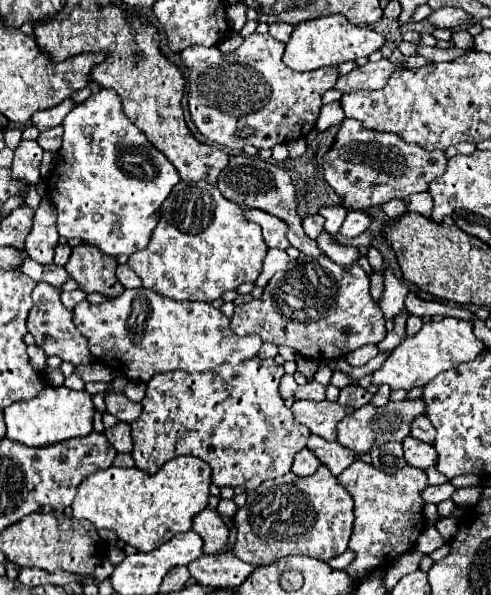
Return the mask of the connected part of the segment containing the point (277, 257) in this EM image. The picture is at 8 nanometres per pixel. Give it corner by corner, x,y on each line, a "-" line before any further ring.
270,248
268,254
266,254
266,258
264,258
264,270
262,270
262,274
258,276
256,286
258,286
258,288
266,288
266,284
270,282
270,278
272,278
278,270
286,268
288,262
290,262
290,258
288,258
286,250
272,250
272,248

